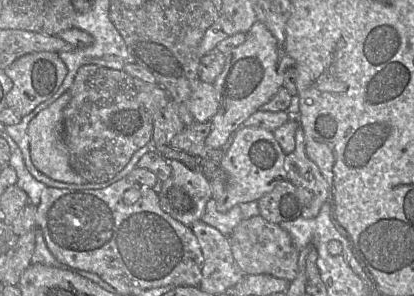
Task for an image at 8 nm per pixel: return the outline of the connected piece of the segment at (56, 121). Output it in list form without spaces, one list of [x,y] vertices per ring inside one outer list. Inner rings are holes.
[[[67,90],[59,99],[48,108],[38,113],[28,124],[30,158],[35,168],[47,177],[65,183],[83,184],[85,180],[71,167],[69,154],[64,143],[63,110],[70,101],[70,92]]]

